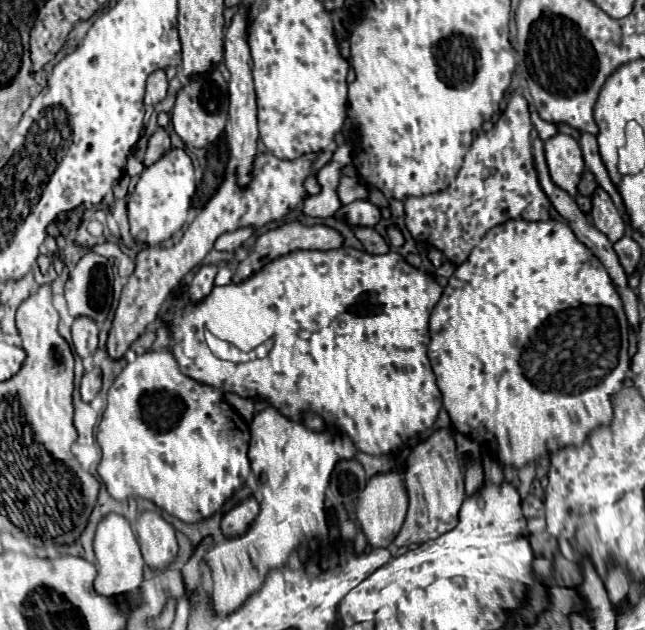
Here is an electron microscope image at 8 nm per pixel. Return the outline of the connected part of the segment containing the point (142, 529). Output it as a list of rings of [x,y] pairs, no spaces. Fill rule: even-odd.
[[[145,511],[137,521],[137,535],[145,565],[153,571],[167,569],[177,557],[175,529],[159,513]]]

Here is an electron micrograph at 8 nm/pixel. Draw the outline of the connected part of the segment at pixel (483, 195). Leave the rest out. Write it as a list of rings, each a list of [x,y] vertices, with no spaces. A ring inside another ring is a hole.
[[[517,87],[493,129],[473,141],[457,179],[443,191],[405,199],[405,223],[415,241],[439,249],[453,265],[461,265],[491,227],[507,219],[547,221],[551,203],[539,185],[531,131],[529,99],[525,89]]]

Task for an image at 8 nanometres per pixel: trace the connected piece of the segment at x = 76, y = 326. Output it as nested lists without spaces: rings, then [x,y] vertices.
[[[75,319],[71,333],[77,355],[81,359],[91,357],[97,349],[97,325],[91,319]]]

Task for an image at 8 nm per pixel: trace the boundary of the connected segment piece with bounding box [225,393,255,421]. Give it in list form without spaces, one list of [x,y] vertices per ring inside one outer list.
[[[227,393],[225,399],[227,399],[229,405],[235,407],[235,409],[237,409],[237,411],[247,419],[247,421],[253,419],[253,415],[255,415],[255,407],[253,407],[253,401],[251,401],[251,399],[239,397],[239,395],[235,395],[235,393]]]

